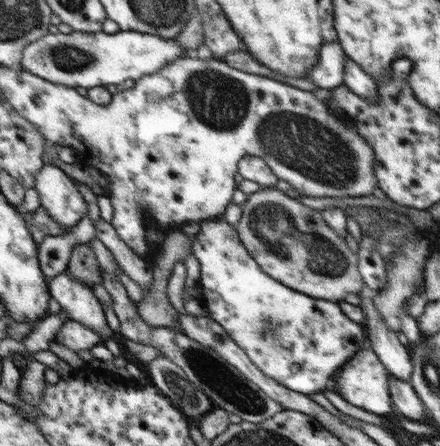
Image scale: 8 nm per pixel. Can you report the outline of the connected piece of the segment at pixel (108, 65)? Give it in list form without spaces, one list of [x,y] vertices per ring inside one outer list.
[[[121,30],[116,34],[105,32],[70,34],[45,34],[26,46],[19,68],[54,84],[66,87],[92,89],[124,84],[126,80],[138,81],[148,74],[158,74],[166,64],[176,62],[194,53],[180,47],[174,39],[162,39],[154,34],[142,34],[134,30]]]

